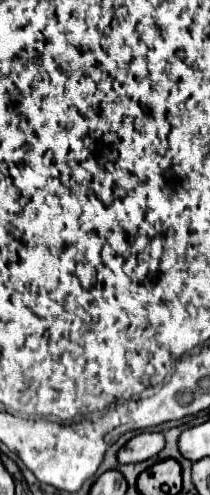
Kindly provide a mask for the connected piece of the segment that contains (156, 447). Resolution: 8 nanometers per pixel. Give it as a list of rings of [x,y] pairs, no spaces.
[[[144,432],[144,434],[136,434],[134,438],[130,438],[126,442],[126,446],[122,446],[116,454],[120,464],[130,464],[130,462],[142,462],[148,460],[152,456],[156,456],[160,450],[164,448],[164,438],[162,434],[154,434],[154,432]]]

